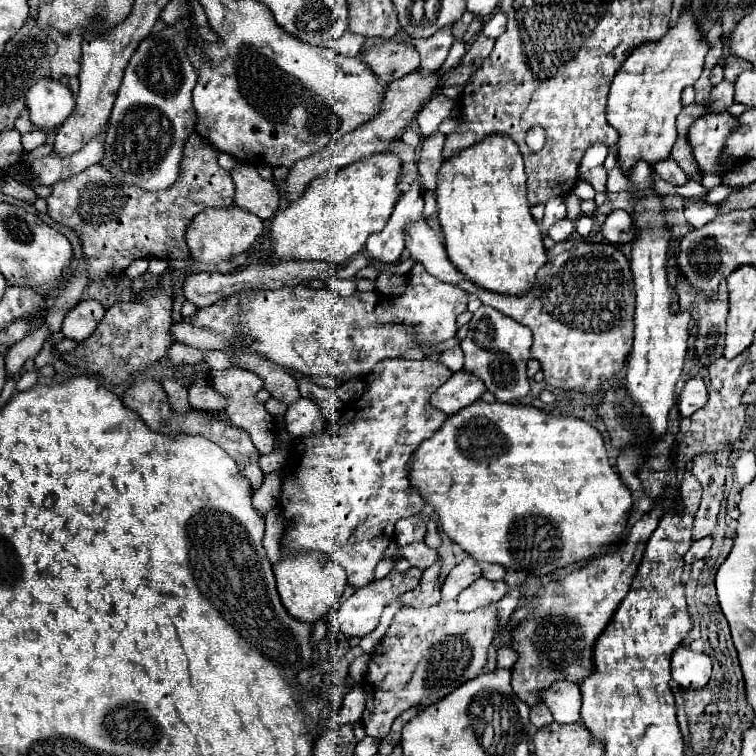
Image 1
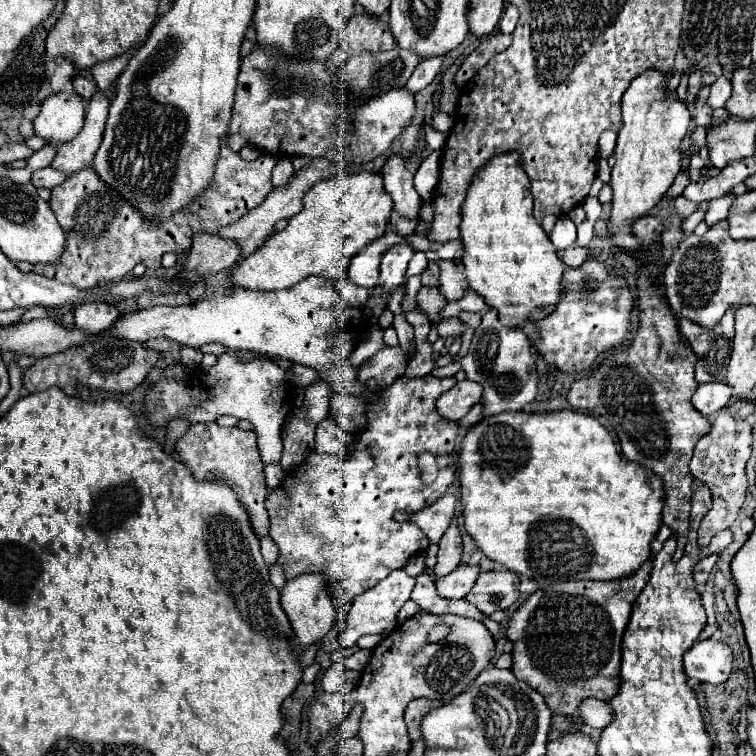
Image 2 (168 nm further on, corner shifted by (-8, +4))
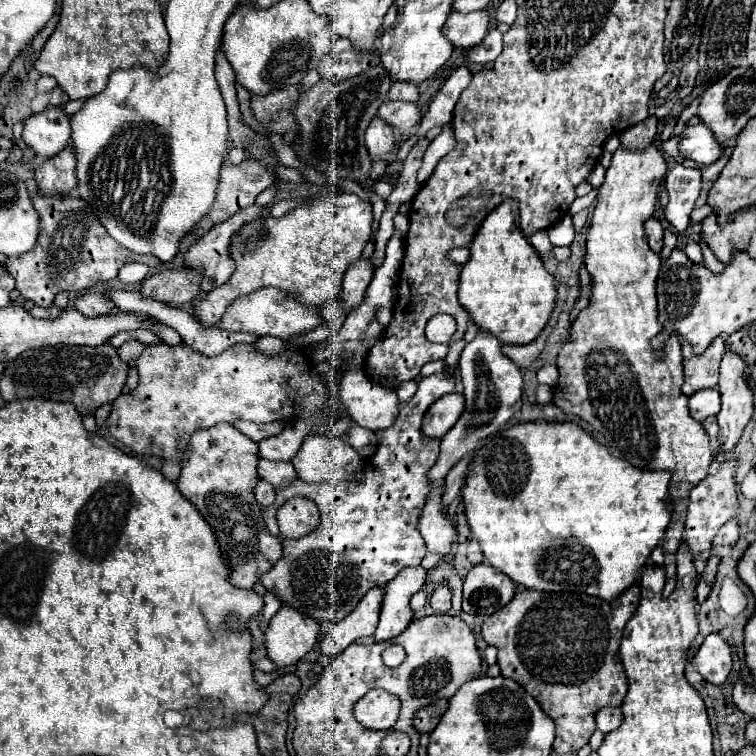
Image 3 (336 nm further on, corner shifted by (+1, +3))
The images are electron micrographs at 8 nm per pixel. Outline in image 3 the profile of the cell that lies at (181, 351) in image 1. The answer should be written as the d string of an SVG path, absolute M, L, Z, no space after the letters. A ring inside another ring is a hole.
M128 340L128 342L124 342L124 344L118 348L118 356L120 356L120 360L132 364L132 362L140 356L142 348L144 348L142 342L138 342L138 340Z

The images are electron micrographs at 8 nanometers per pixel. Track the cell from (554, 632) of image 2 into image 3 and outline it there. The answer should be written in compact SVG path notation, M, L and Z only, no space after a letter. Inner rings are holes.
M632 586L620 600L608 604L592 596L566 594L566 592L538 592L522 590L510 602L508 608L496 612L482 624L482 638L488 646L498 650L498 666L504 678L518 682L548 714L556 724L554 752L568 754L578 752L588 744L590 736L596 730L596 712L606 706L620 706L628 692L628 680L620 660L620 640L626 622L636 614L640 602L640 588Z

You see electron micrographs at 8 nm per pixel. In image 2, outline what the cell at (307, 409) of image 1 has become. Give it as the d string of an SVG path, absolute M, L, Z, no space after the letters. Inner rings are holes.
M327 417L317 423L317 435L315 435L315 451L337 455L347 455L353 443L353 435L345 433L341 427L337 427L337 421L333 417Z

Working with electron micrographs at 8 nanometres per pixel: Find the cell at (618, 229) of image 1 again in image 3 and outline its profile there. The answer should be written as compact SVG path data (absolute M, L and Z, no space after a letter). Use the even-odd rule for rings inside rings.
M650 218L650 220L646 220L644 230L646 230L646 236L650 238L650 248L652 248L652 252L660 254L662 244L664 244L664 242L662 242L662 240L664 240L664 228L662 228L662 224L660 224L656 218Z

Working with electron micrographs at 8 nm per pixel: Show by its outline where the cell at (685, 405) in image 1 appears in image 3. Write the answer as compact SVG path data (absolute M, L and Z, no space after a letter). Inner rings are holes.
M704 390L690 396L690 414L694 420L704 422L708 416L716 416L720 412L720 392L718 390Z

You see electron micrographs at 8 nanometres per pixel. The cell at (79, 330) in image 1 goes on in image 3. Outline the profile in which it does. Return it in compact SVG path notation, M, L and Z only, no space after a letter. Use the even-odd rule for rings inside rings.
M86 292L86 294L82 294L82 296L76 300L74 308L76 308L78 312L82 312L84 316L104 316L104 314L112 314L116 306L114 306L114 302L112 302L106 294L102 294L102 292Z

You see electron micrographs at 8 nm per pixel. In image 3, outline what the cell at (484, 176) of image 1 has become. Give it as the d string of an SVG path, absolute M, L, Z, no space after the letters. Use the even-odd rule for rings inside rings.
M516 200L502 202L490 212L470 244L470 260L462 266L458 302L470 314L472 322L496 334L504 344L530 344L540 336L554 310L554 276L546 272L540 256L530 242L520 236L516 226Z

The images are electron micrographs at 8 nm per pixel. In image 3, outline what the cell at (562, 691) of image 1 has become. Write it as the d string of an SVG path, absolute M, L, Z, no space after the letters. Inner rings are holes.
M602 708L598 714L596 714L596 724L598 724L598 730L602 732L612 732L616 730L620 724L622 724L622 710L620 708Z

